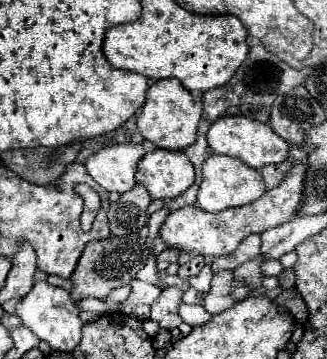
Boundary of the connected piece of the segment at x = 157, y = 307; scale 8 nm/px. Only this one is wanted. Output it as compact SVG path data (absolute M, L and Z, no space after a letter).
M166 287L166 289L162 289L160 297L152 305L150 319L156 321L164 329L178 327L182 323L182 319L178 315L178 305L182 303L182 293L184 291L178 289L178 287Z

